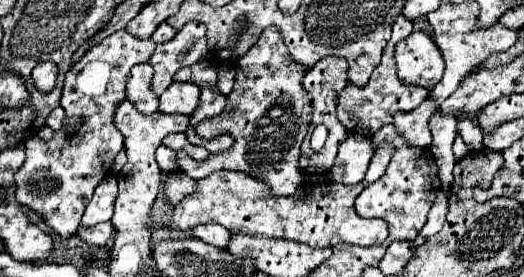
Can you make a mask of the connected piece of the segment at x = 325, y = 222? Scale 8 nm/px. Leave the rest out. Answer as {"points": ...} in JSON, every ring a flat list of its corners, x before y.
{"points":[[380,145,376,149,366,177,356,185,342,185,324,181,322,185,304,183,294,195,274,197,266,195,268,187,246,173,240,171,214,171,204,179,196,181,196,191,186,195,180,203,168,209,168,221,162,223,164,229,192,231,196,225,218,223,232,233,264,235,272,239,290,239,316,247,328,247,338,243,372,247,382,245,388,237,388,225,384,219,364,219,356,213,354,201,372,181,380,179,392,157,392,145]]}

